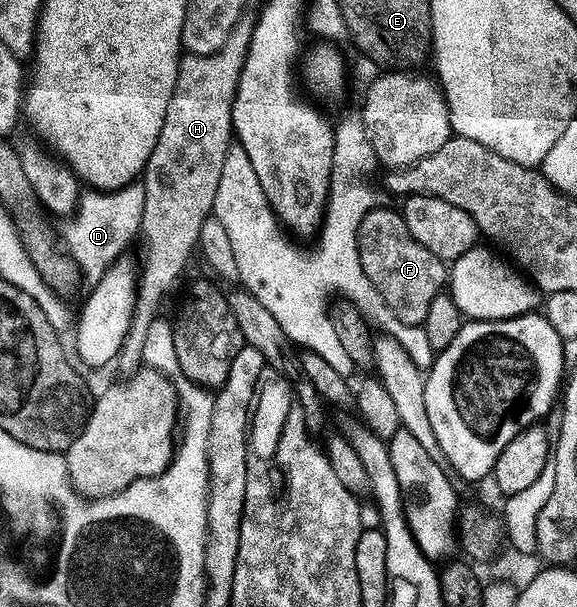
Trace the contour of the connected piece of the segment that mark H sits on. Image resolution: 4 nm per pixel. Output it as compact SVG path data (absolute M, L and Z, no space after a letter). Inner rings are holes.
M243 17L238 20L236 26L228 33L228 41L224 41L224 45L220 45L220 49L216 49L216 53L211 55L191 55L183 54L178 60L178 72L176 73L176 89L172 89L172 101L168 101L168 113L164 113L164 125L160 129L160 137L156 141L156 149L152 149L152 157L148 157L146 162L146 170L144 178L141 180L144 185L144 217L142 218L142 229L140 232L140 243L142 239L142 267L140 263L140 274L136 279L136 294L134 296L134 312L130 318L130 328L124 337L122 347L116 356L116 364L125 373L133 373L143 364L146 350L144 349L144 341L148 337L148 329L154 324L154 320L159 318L160 311L158 306L162 303L162 298L170 291L170 286L177 281L182 275L182 270L186 267L186 262L190 259L190 254L196 251L199 246L198 238L200 237L201 225L204 224L206 218L212 215L214 210L214 202L216 201L216 185L220 185L220 169L224 169L224 157L228 153L232 142L232 132L234 130L234 122L232 121L232 105L234 104L234 94L238 88L238 81L242 66L246 60L248 53L248 45L252 41L252 33L254 32L254 19Z

